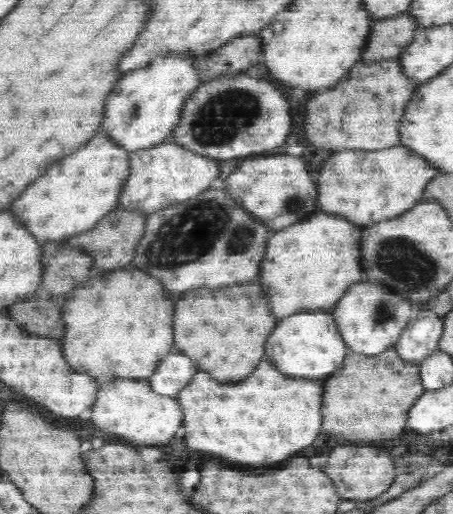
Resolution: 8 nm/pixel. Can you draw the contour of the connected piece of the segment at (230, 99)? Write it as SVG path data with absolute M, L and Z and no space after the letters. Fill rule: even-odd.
M236 74L220 76L217 80L199 84L182 103L178 123L172 127L168 142L180 146L196 155L208 159L234 159L242 155L270 151L274 147L283 147L290 131L289 99L276 89L272 83L255 75Z

